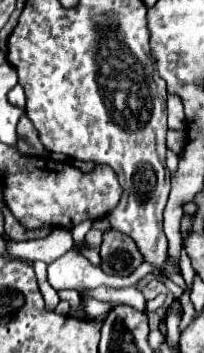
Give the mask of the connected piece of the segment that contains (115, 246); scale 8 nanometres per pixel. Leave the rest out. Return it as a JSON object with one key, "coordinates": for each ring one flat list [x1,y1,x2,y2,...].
{"coordinates":[[105,231,101,243,101,269,107,275,131,275,141,263,143,255,135,241,121,231]]}

